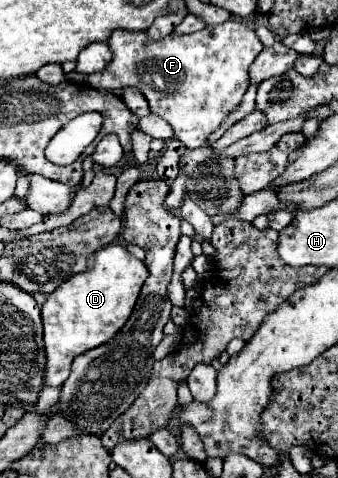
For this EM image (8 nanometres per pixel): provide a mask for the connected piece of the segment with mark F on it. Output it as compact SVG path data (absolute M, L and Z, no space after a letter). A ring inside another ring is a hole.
M227 20L217 26L205 26L199 32L187 34L187 36L165 36L163 40L149 42L147 44L145 32L127 32L127 30L115 30L109 38L109 48L113 52L113 60L105 70L111 72L97 72L97 74L111 74L111 86L91 86L91 88L127 88L135 86L143 92L143 96L149 102L149 108L153 114L161 116L169 122L169 126L175 132L175 138L179 138L187 148L197 148L207 142L207 138L221 128L221 122L241 104L243 94L249 88L249 66L257 58L257 54L263 50L261 40L257 40L257 34L253 28L249 28L245 22L233 22Z

